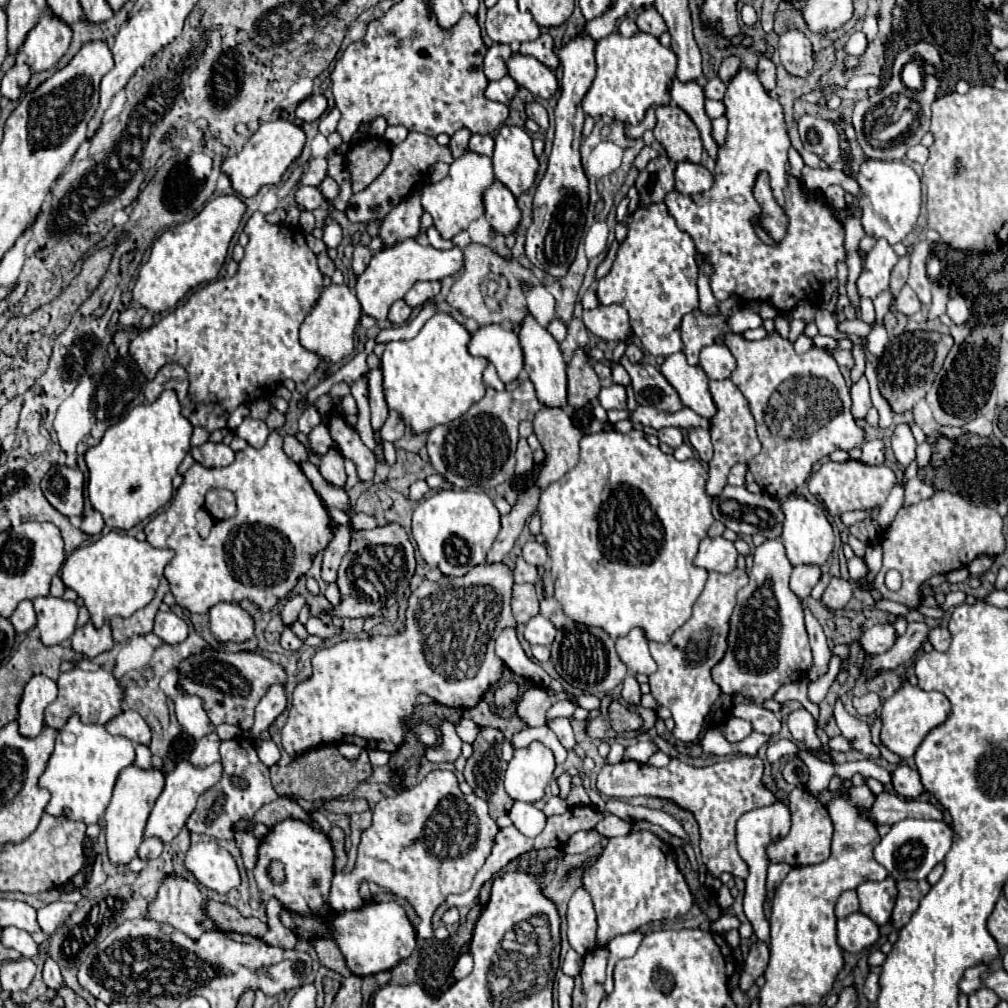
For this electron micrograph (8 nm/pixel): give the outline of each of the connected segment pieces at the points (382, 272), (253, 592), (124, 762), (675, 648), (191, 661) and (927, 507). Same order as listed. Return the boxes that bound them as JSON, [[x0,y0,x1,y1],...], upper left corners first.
[[356,238,464,320],[144,430,332,614],[40,716,134,824],[650,568,746,742],[180,650,286,730],[864,490,1006,608]]

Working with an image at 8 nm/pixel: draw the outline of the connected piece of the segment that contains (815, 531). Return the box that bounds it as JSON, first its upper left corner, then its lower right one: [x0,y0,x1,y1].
[782,498,834,566]

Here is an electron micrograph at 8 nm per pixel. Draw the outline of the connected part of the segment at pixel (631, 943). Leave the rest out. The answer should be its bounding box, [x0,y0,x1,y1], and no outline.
[606,932,644,994]

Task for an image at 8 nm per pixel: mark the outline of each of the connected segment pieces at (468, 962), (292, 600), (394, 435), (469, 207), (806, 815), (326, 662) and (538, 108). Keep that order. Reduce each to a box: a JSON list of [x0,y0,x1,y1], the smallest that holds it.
[[452,952,472,980],[282,594,304,626],[380,412,406,442],[422,152,494,240],[766,790,832,866],[282,562,516,758],[526,102,548,132]]

